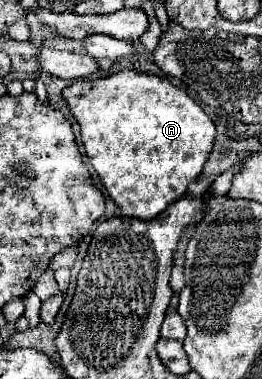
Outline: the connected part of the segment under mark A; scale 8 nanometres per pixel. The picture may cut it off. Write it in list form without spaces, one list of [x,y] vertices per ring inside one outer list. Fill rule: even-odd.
[[[125,69],[103,79],[77,81],[63,89],[63,101],[81,127],[81,141],[89,163],[95,167],[107,193],[121,207],[125,217],[155,219],[183,197],[187,185],[201,173],[215,141],[215,125],[207,113],[185,91],[157,75]]]

